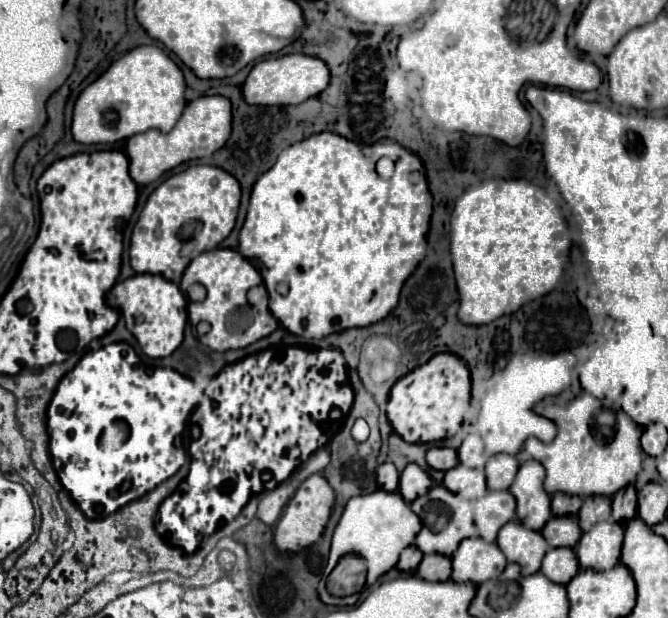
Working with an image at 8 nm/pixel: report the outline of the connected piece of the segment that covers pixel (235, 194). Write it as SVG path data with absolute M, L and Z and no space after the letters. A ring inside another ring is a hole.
M194 165L168 177L146 201L130 239L130 265L136 273L162 275L178 283L188 263L210 249L216 249L236 225L240 185L232 175L210 165Z

